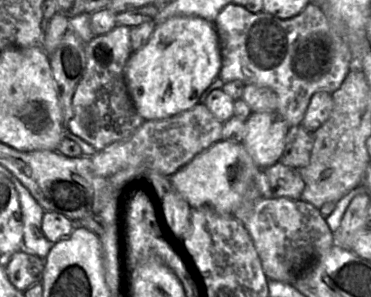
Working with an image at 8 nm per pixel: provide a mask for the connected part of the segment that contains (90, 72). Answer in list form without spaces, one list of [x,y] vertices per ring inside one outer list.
[[[117,25],[108,33],[94,36],[85,45],[86,68],[73,96],[74,116],[69,122],[69,130],[98,151],[114,142],[129,139],[145,121],[134,106],[124,78],[125,65],[133,53],[130,41],[131,28]]]

